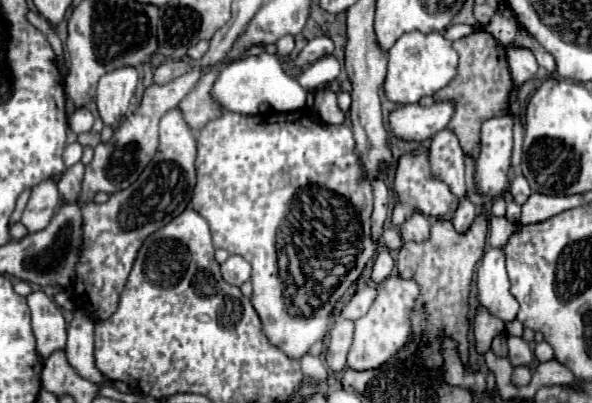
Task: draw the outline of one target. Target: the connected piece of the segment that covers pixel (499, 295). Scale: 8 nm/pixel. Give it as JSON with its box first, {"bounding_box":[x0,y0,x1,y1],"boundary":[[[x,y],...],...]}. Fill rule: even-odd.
{"bounding_box":[478,249,518,321],"boundary":[[[488,249],[478,267],[478,301],[492,315],[510,321],[518,313],[518,303],[510,295],[510,281],[506,275],[506,257],[502,249]]]}

